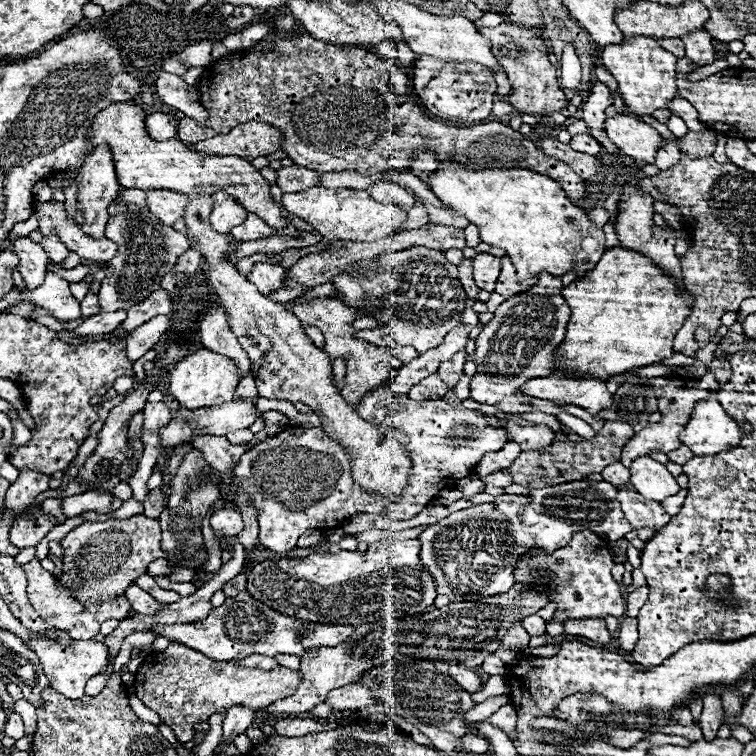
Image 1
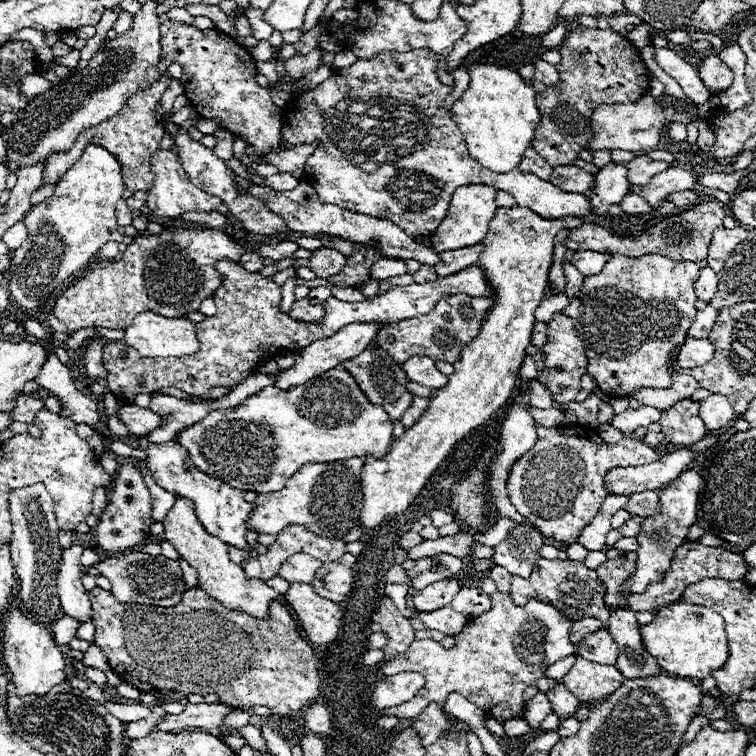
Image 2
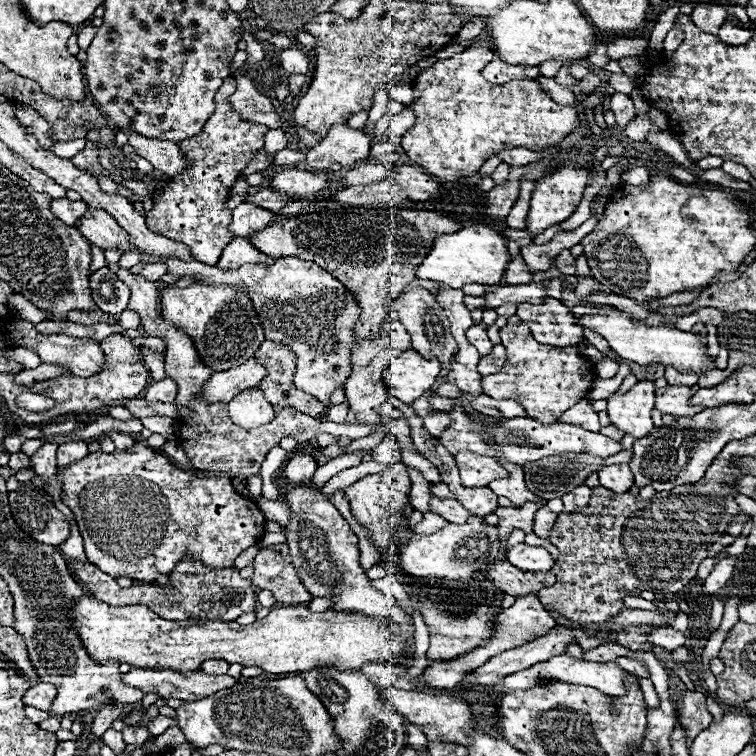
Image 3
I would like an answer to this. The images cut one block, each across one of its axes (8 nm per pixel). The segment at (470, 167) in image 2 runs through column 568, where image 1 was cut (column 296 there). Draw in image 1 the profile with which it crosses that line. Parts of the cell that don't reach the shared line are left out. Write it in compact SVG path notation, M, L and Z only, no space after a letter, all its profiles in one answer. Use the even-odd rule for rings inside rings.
M310 188L304 192L284 194L282 204L286 210L306 222L310 222L328 240L380 240L392 232L400 232L406 222L406 214L394 204L382 204L372 200L366 190L334 190L334 188Z

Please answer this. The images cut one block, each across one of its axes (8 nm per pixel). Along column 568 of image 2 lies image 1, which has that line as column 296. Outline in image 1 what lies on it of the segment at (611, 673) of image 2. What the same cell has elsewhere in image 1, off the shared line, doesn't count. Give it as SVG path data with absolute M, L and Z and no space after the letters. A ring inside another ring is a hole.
M170 644L164 652L152 652L144 658L136 678L136 696L154 712L160 714L166 726L176 732L180 742L190 742L194 724L208 720L214 712L228 710L230 706L246 706L260 710L274 700L282 700L294 694L302 674L278 666L274 670L258 670L240 666L236 660L220 662L202 656L182 644Z

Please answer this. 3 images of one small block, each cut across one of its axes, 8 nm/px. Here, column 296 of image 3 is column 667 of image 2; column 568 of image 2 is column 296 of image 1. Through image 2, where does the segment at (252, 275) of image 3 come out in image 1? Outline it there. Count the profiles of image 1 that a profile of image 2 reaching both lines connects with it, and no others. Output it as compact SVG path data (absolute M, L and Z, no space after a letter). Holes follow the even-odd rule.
M320 296L320 298L314 298L310 302L300 302L300 304L292 304L292 306L288 304L286 310L294 312L294 316L298 316L298 320L302 322L302 328L314 326L324 334L326 346L322 350L328 354L330 362L344 358L344 356L348 358L346 360L348 374L346 374L346 382L342 386L342 396L348 400L348 404L358 404L358 400L362 400L362 396L366 396L372 388L386 384L386 380L390 376L390 358L392 356L390 348L374 346L374 344L354 336L356 328L352 322L364 316L362 312L358 312L358 308L350 308L338 298Z

